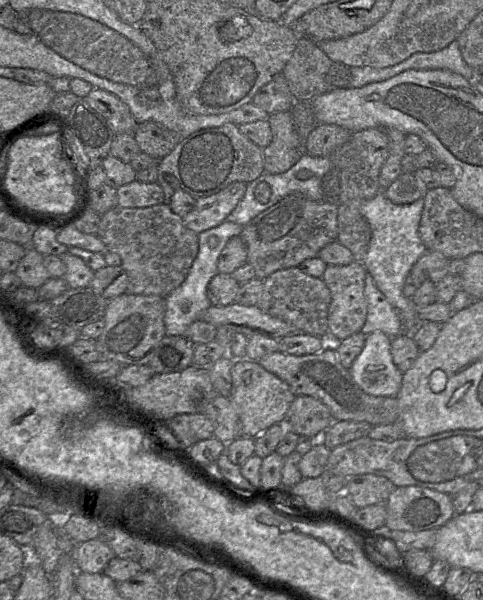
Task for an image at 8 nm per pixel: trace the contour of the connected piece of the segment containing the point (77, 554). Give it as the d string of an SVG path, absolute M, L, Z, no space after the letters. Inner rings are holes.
M96 538L80 544L75 543L71 556L78 572L102 573L116 555L105 542Z

